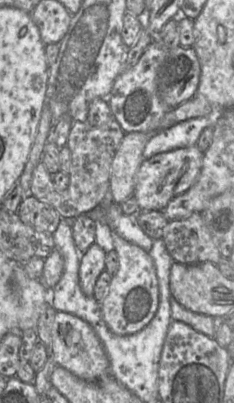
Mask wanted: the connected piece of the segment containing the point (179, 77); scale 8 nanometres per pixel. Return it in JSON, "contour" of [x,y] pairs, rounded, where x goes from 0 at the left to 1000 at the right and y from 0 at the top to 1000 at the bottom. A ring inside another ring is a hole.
{"contour":[[[756,114],[722,119],[675,181],[675,226],[722,268],[748,268],[842,233],[855,156],[833,122]]]}

